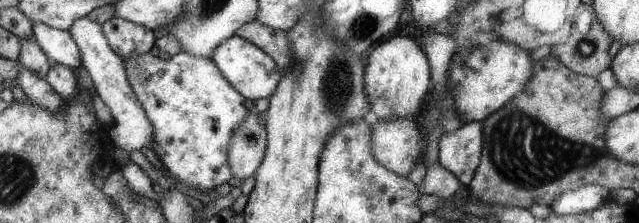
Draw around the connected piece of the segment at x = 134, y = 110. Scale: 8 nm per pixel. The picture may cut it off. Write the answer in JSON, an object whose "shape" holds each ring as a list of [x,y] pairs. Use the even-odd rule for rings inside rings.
{"shape":[[[81,16],[70,23],[67,31],[79,48],[82,66],[87,70],[95,93],[107,105],[112,115],[112,125],[108,129],[108,138],[111,143],[115,148],[119,148],[127,154],[131,150],[137,149],[152,157],[150,149],[151,124],[147,121],[140,101],[137,101],[127,81],[122,59],[109,47],[101,26],[86,16]]]}

